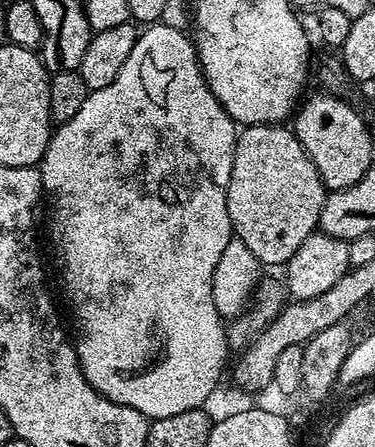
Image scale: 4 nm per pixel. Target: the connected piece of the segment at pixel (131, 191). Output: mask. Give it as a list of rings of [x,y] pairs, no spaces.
[[[156,22],[140,31],[125,66],[121,66],[121,74],[117,74],[109,86],[101,86],[101,90],[96,92],[88,91],[81,110],[77,110],[69,122],[58,125],[52,131],[45,154],[37,165],[44,189],[55,195],[51,200],[51,244],[55,247],[59,276],[63,279],[63,288],[67,291],[67,300],[79,327],[79,340],[74,341],[75,353],[79,355],[79,370],[89,386],[93,386],[93,390],[100,392],[106,400],[129,406],[147,417],[148,421],[203,408],[223,376],[223,367],[227,368],[229,364],[229,332],[225,326],[223,329],[224,317],[220,316],[213,302],[213,270],[217,270],[221,250],[225,250],[233,238],[227,191],[229,174],[233,170],[236,135],[235,121],[223,109],[221,102],[217,102],[199,68],[199,53],[195,51],[192,37],[170,28],[167,22]]]

